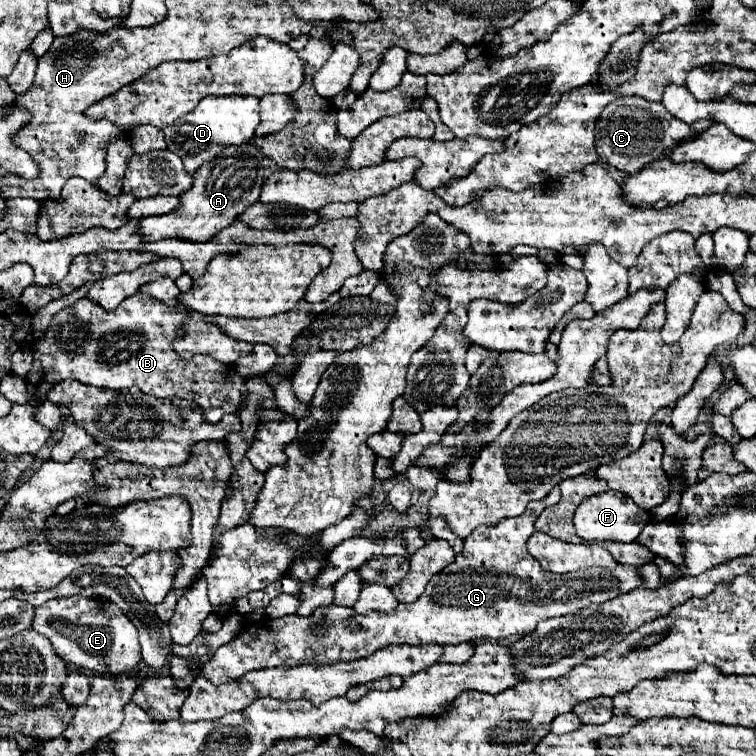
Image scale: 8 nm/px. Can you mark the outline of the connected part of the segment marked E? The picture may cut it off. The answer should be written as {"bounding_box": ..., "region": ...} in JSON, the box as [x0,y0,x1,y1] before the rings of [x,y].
{"bounding_box":[32,596,140,676],"region":[[[84,596],[48,600],[36,608],[32,628],[52,642],[54,652],[66,664],[74,664],[102,676],[126,674],[140,664],[138,630],[126,614],[108,600]]]}

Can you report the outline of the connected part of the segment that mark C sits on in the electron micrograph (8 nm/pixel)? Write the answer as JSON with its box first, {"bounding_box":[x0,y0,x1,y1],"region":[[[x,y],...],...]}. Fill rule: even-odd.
{"bounding_box":[596,96,690,174],"region":[[[634,96],[618,98],[610,106],[606,106],[596,128],[596,152],[608,166],[614,166],[624,174],[636,174],[640,166],[658,160],[666,148],[688,136],[690,130],[686,122],[672,118],[672,114],[668,114],[668,110],[664,110],[660,102],[648,102]]]}

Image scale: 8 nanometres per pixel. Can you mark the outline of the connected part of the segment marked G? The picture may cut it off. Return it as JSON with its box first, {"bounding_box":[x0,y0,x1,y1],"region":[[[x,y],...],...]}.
{"bounding_box":[202,486,640,684],"region":[[[554,486],[550,494],[538,502],[530,502],[526,512],[500,520],[496,526],[478,526],[466,540],[464,550],[456,554],[456,562],[452,562],[452,568],[444,568],[440,574],[432,576],[430,584],[426,586],[426,592],[414,602],[414,604],[398,604],[398,608],[392,614],[382,612],[368,612],[368,614],[356,614],[352,608],[346,606],[324,606],[314,612],[310,618],[300,616],[284,616],[280,620],[268,620],[264,622],[264,640],[258,636],[248,640],[248,630],[242,630],[242,634],[216,650],[214,658],[202,666],[202,676],[208,678],[212,684],[224,684],[242,678],[246,672],[252,670],[264,670],[264,668],[292,668],[300,664],[336,664],[336,662],[348,662],[366,658],[368,654],[394,646],[394,644],[408,644],[408,646],[424,646],[424,644],[460,644],[470,640],[498,640],[508,636],[526,636],[536,630],[536,624],[546,618],[574,614],[590,604],[600,604],[606,600],[612,600],[618,596],[618,592],[630,592],[640,586],[640,574],[636,574],[636,566],[622,566],[616,568],[586,568],[578,572],[568,574],[552,574],[546,572],[526,550],[526,540],[534,534],[534,522],[540,516],[540,512],[560,500],[560,488]]]}

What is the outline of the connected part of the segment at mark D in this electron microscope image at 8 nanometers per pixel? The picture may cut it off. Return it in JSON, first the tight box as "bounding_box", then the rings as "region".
{"bounding_box":[164,96,260,174],"region":[[[232,96],[232,98],[202,98],[194,112],[178,118],[172,126],[164,128],[168,150],[178,154],[188,174],[194,174],[204,162],[210,162],[226,146],[248,144],[254,138],[254,130],[260,124],[258,98]]]}

